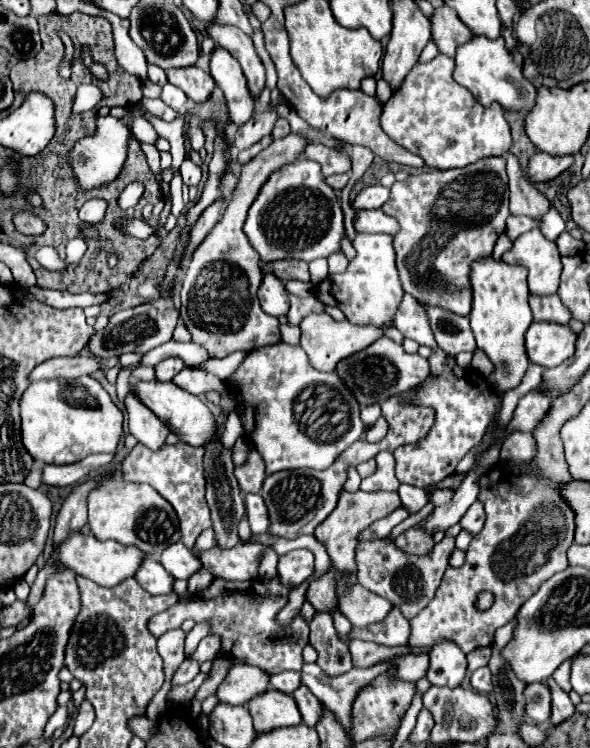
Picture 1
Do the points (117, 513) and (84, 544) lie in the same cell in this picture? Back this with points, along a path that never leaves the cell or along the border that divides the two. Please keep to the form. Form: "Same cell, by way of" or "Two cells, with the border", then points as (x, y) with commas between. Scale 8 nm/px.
Two cells, with the border (90, 533), (100, 541), (117, 541), (118, 543), (121, 543), (125, 546), (137, 547), (137, 550), (143, 551), (145, 554)

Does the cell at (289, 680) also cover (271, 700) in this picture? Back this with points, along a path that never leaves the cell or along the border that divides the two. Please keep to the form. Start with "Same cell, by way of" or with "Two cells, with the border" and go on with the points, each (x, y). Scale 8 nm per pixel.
Two cells, with the border (271, 688), (277, 689), (282, 693), (287, 693), (288, 695), (292, 694)

